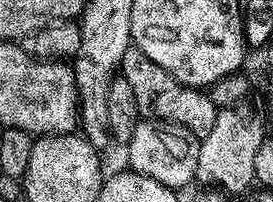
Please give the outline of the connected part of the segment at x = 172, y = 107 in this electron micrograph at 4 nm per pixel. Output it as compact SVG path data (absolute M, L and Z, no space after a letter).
M131 45L130 50L124 52L120 76L128 80L128 85L132 87L132 93L136 95L139 115L143 119L179 126L194 134L199 140L206 138L208 132L212 132L212 124L216 124L216 116L220 108L212 101L209 93L197 86L185 86L164 68L160 68L156 60L148 60L148 56L144 56L140 47Z

